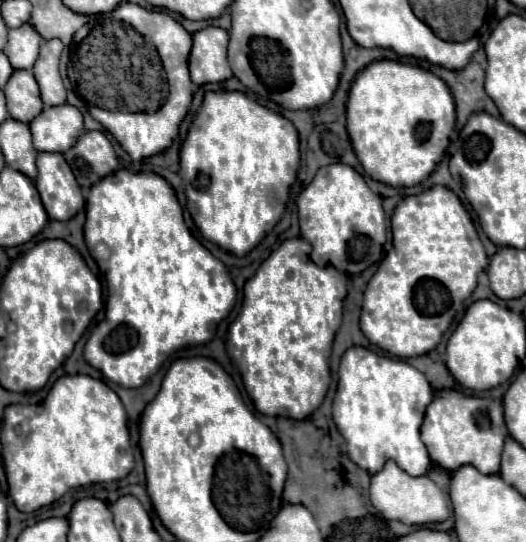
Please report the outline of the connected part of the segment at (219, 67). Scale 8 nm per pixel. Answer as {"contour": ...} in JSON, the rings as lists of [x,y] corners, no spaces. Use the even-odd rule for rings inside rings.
{"contour":[[[208,26],[192,34],[194,46],[190,52],[190,76],[196,86],[208,82],[224,82],[232,78],[226,60],[228,32],[220,26]]]}

